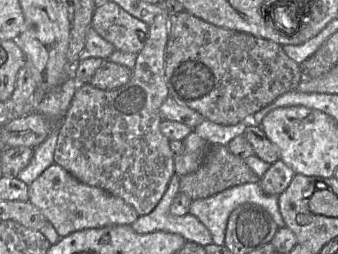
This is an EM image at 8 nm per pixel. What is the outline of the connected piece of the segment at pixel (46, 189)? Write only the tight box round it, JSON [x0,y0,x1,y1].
[28,163,139,237]

